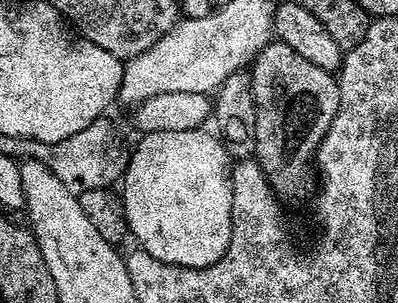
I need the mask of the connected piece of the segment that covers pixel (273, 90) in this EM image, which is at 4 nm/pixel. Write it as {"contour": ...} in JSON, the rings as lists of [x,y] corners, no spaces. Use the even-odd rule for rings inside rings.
{"contour":[[[278,40],[269,41],[250,66],[252,75],[252,90],[254,91],[254,107],[258,111],[258,127],[254,127],[254,135],[256,136],[256,151],[254,154],[255,160],[259,161],[266,179],[272,184],[272,189],[281,202],[289,203],[288,201],[304,201],[308,197],[308,192],[312,187],[312,169],[314,173],[314,158],[317,156],[318,150],[324,144],[324,136],[326,131],[330,131],[330,123],[334,119],[334,115],[338,115],[340,110],[340,82],[333,74],[322,71],[322,67],[318,67],[315,63],[310,63],[306,59],[302,59],[302,55],[298,55],[298,51],[293,51],[292,48],[286,47],[286,43]]]}

